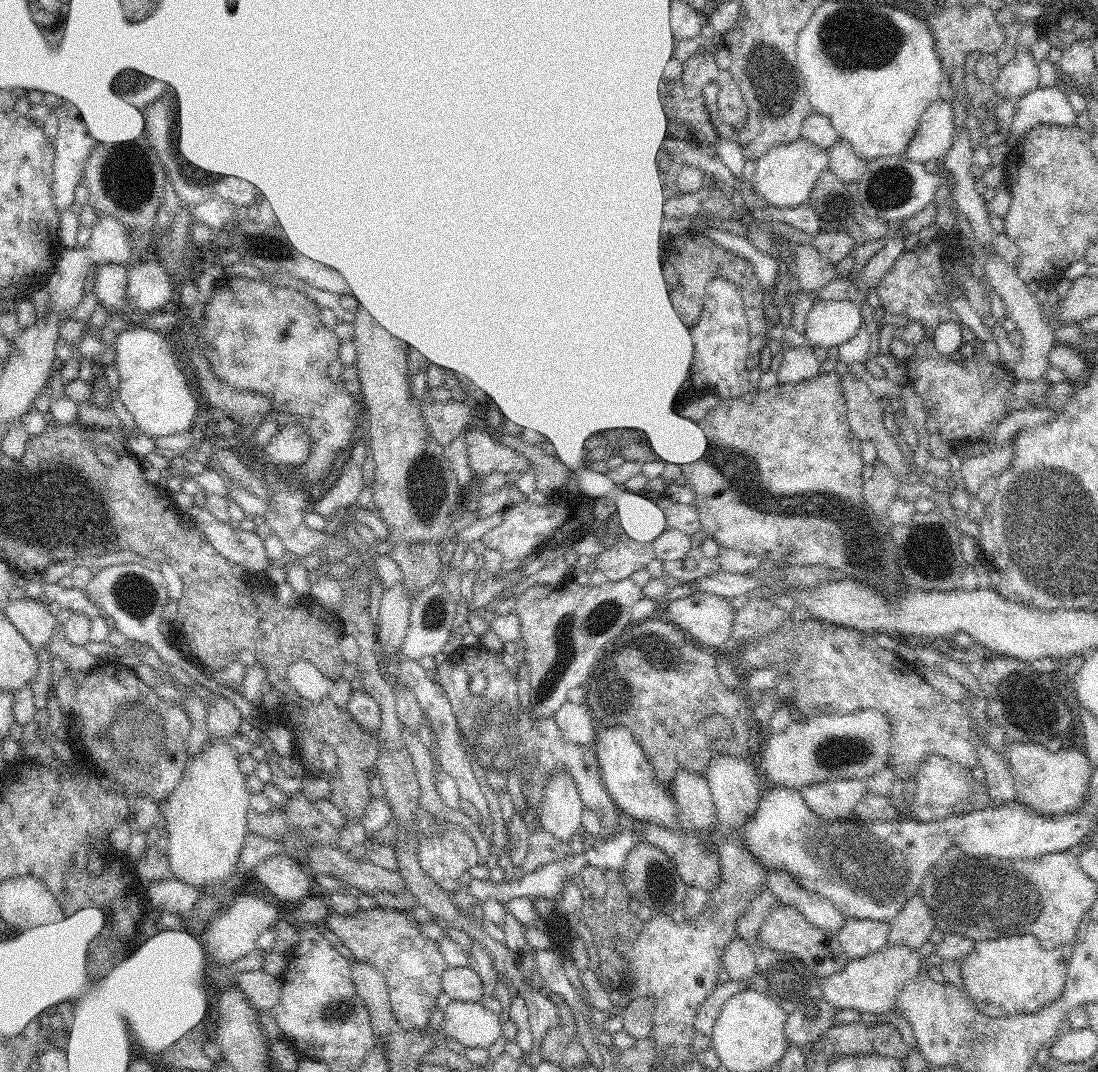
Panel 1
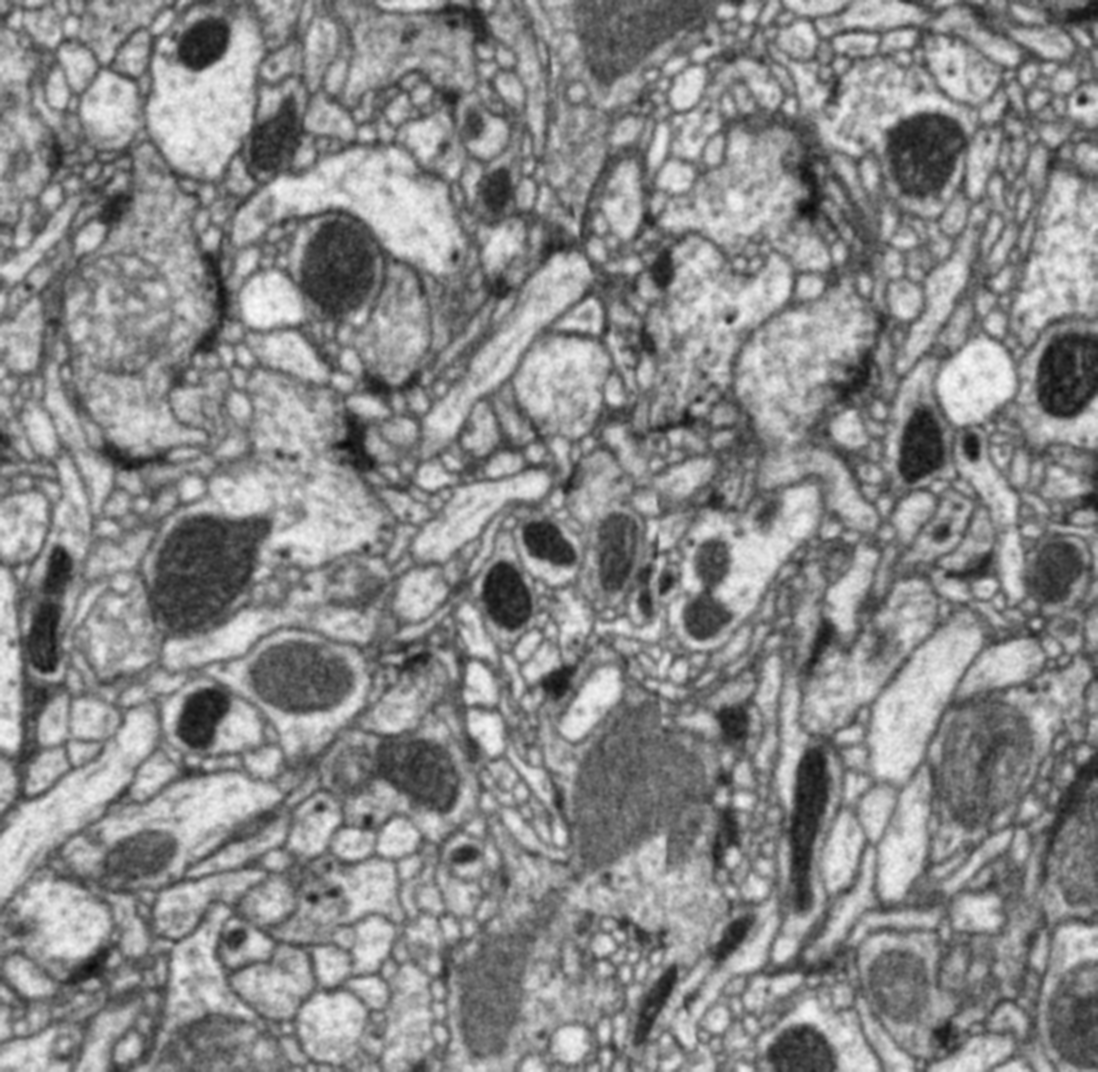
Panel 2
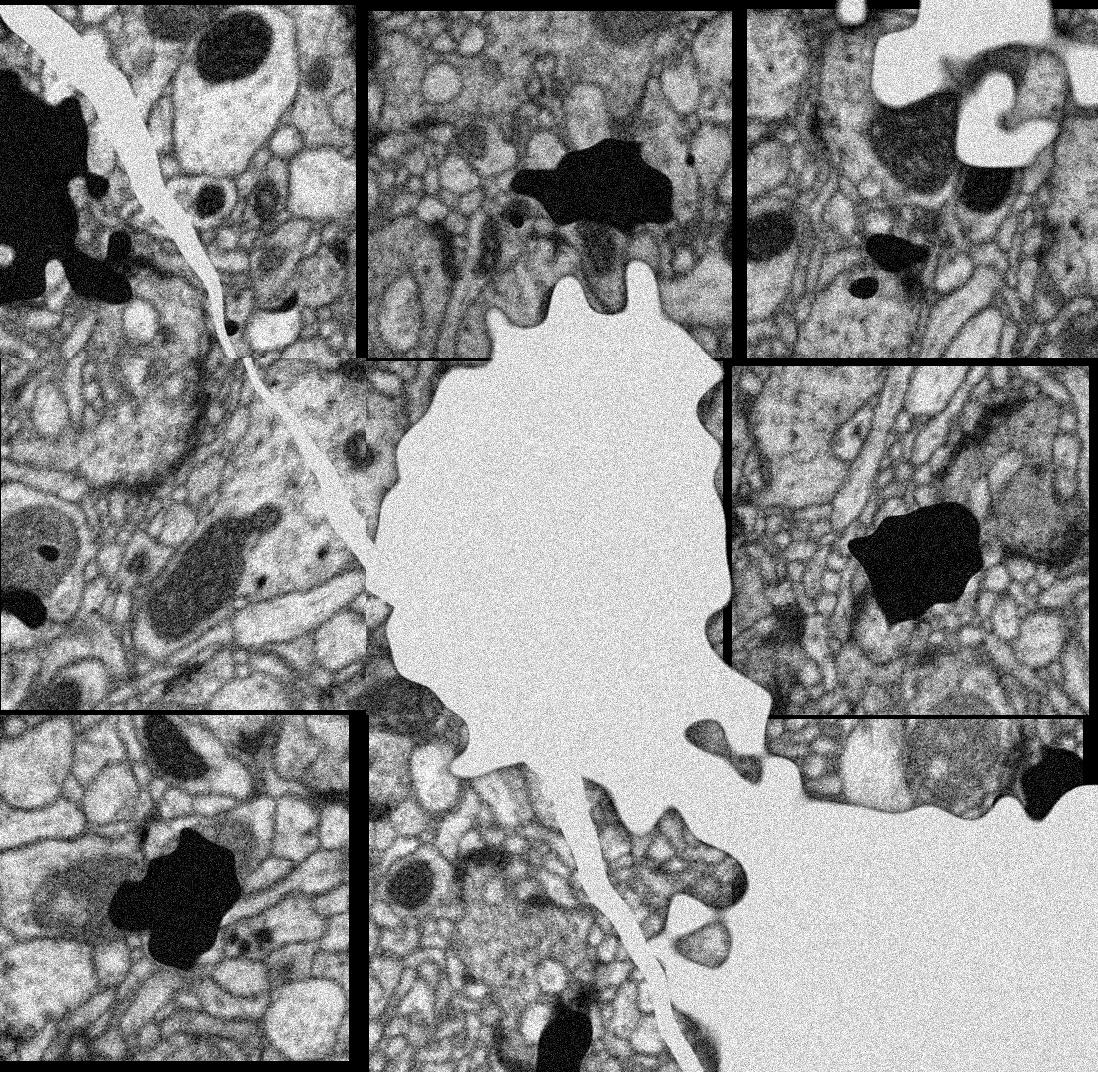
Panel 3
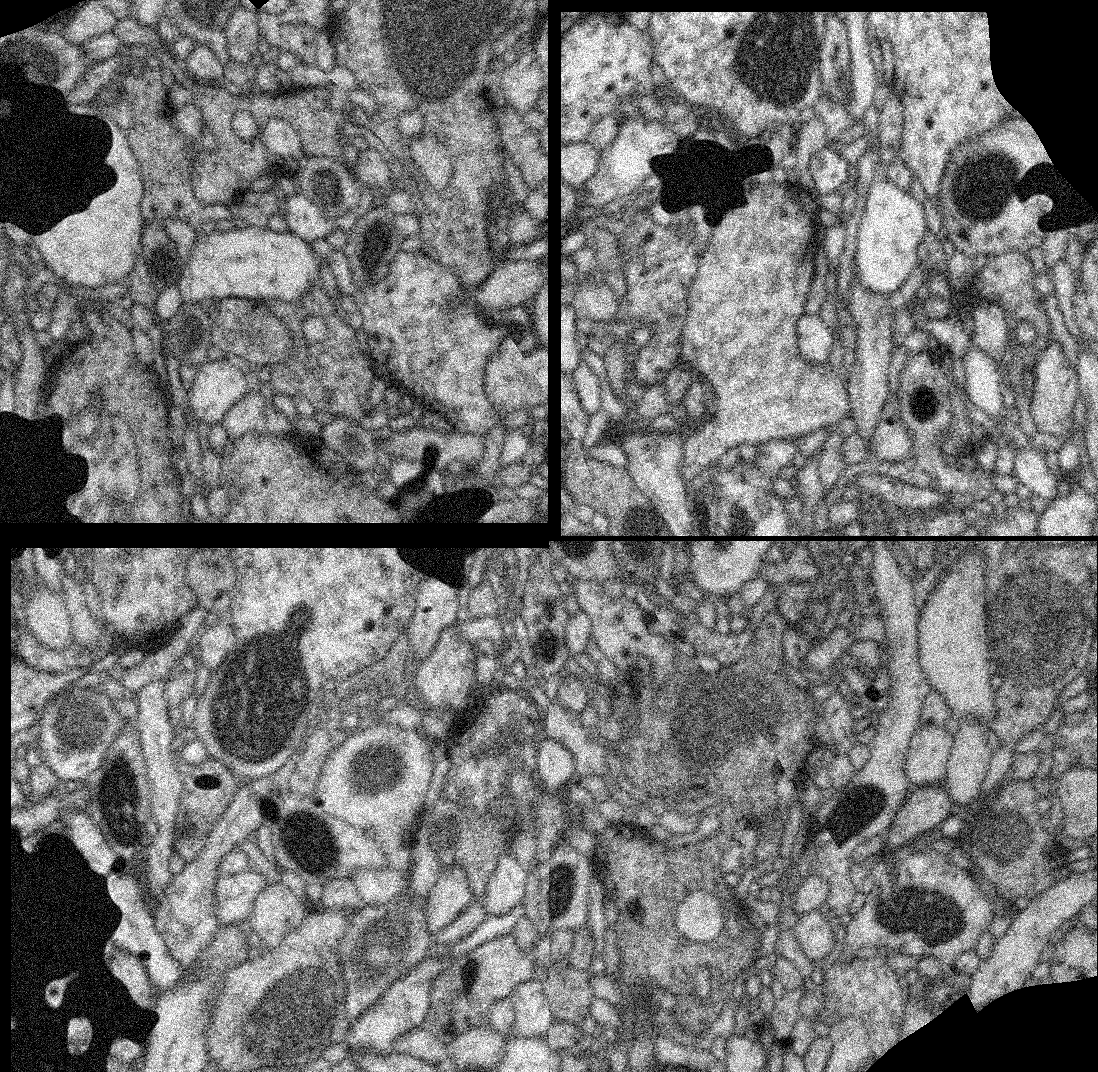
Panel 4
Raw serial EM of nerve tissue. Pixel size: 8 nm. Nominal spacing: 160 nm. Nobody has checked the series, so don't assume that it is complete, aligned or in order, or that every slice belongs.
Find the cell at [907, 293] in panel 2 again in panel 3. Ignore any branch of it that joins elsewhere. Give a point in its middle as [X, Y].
[952, 269]

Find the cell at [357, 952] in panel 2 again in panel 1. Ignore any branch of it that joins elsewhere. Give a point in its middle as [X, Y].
[706, 1017]

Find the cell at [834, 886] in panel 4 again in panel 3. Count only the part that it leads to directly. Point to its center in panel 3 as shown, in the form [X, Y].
[715, 953]

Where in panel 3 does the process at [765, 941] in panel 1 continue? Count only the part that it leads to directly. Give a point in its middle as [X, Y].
[292, 921]

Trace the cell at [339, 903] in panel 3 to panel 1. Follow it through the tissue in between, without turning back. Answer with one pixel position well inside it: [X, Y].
[748, 924]

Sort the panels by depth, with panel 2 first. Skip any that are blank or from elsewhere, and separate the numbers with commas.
2, 4, 3, 1

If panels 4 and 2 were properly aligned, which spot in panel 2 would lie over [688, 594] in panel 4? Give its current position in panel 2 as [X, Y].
[642, 608]

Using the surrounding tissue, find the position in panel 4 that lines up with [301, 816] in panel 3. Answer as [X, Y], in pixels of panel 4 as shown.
[468, 872]

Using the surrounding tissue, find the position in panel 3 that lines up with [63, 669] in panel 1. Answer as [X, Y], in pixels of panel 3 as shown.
[1032, 681]

